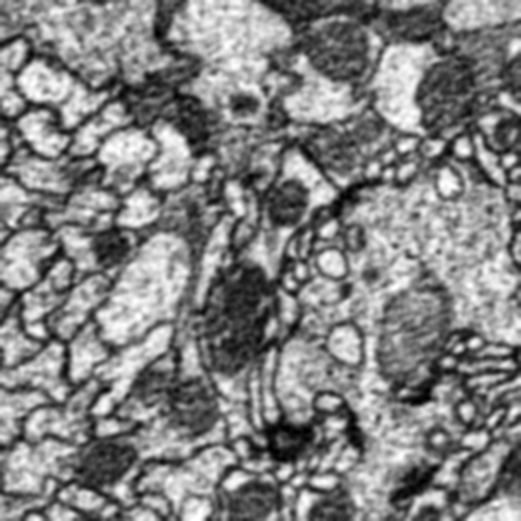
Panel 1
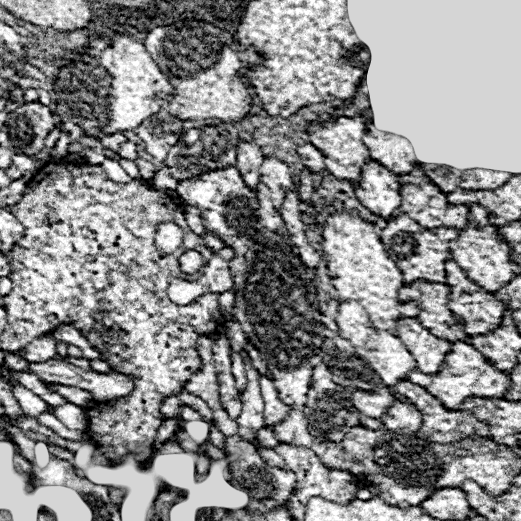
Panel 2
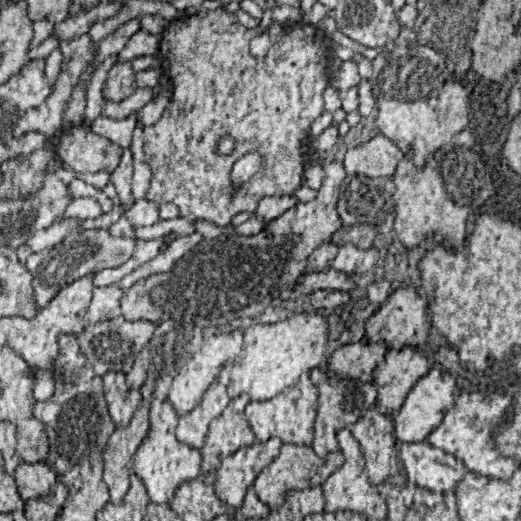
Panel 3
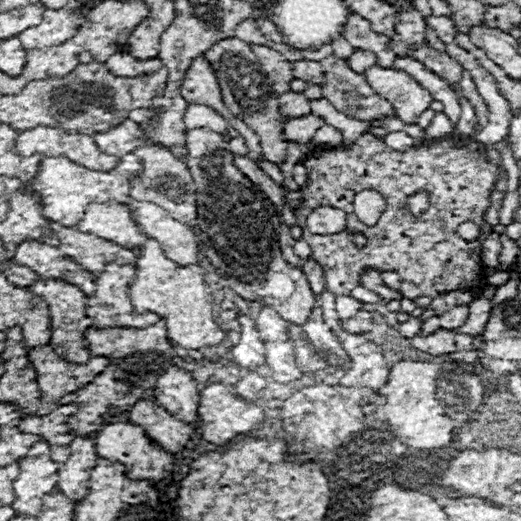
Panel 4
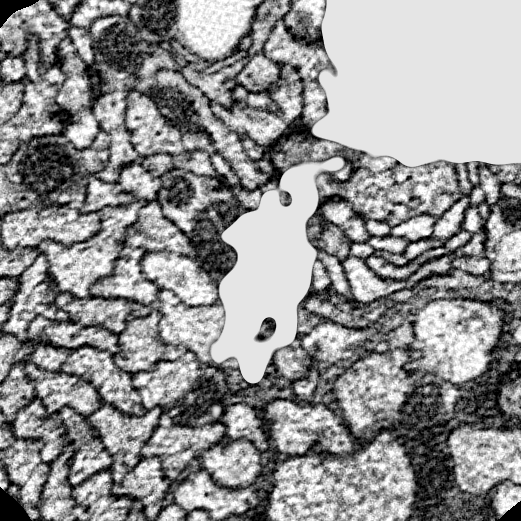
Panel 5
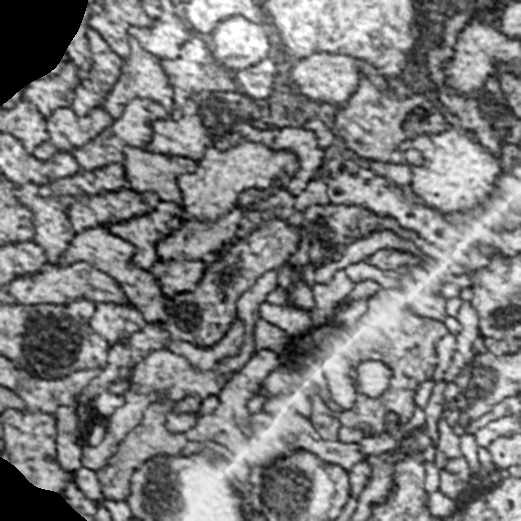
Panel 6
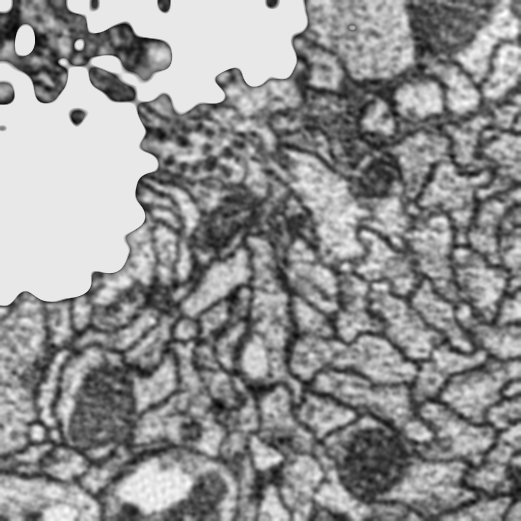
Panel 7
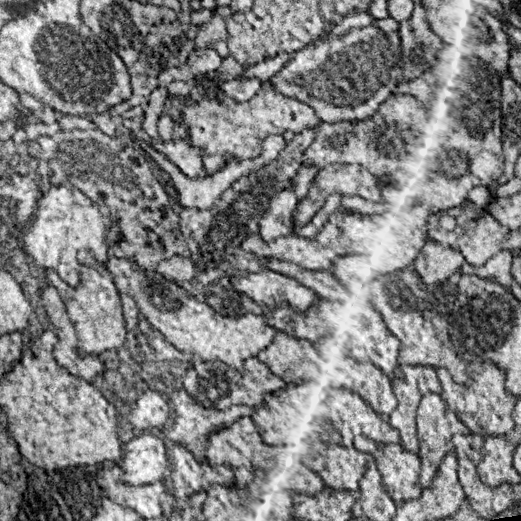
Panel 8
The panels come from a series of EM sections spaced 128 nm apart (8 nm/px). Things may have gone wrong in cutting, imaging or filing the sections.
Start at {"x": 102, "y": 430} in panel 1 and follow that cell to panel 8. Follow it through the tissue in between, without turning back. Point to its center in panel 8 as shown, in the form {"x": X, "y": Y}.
{"x": 436, "y": 263}

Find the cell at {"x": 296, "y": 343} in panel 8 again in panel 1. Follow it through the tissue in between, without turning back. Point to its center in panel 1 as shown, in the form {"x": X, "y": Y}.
{"x": 93, "y": 248}

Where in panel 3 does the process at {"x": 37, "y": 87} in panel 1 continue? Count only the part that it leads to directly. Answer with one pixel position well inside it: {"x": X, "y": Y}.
{"x": 466, "y": 431}

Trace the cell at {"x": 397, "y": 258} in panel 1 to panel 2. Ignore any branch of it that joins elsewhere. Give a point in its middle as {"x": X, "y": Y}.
{"x": 89, "y": 243}

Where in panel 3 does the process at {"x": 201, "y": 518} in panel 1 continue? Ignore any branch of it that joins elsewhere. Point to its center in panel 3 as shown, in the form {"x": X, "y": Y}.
{"x": 15, "y": 402}

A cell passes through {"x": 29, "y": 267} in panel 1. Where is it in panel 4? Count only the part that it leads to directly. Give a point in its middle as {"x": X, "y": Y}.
{"x": 69, "y": 321}

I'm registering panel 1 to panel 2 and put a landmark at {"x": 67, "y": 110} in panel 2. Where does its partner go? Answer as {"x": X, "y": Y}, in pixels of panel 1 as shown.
{"x": 453, "y": 110}

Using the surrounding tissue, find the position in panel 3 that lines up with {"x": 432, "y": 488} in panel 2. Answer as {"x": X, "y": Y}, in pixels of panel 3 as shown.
{"x": 54, "y": 457}

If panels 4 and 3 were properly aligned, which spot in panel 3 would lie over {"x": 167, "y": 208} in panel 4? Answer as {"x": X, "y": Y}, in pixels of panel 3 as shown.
{"x": 196, "y": 347}

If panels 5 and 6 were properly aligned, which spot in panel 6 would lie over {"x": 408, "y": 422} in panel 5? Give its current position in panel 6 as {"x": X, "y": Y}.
{"x": 415, "y": 96}

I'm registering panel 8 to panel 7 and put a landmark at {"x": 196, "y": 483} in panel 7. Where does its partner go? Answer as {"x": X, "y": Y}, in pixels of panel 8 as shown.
{"x": 454, "y": 146}

